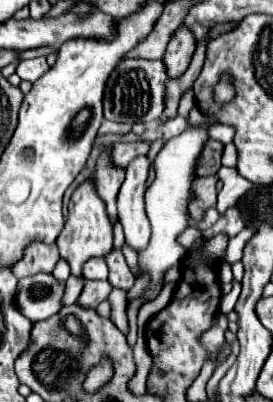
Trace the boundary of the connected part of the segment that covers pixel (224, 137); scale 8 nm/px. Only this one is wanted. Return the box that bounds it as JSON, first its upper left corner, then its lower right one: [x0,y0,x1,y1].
[210,125,234,147]

